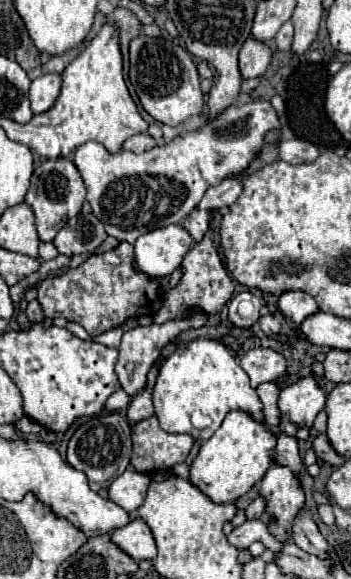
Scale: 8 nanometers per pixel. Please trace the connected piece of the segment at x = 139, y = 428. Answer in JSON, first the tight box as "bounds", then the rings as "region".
{"bounds":[132,419,194,473],"region":[[[142,419],[136,425],[132,425],[132,467],[140,473],[144,471],[156,471],[156,469],[168,469],[182,461],[186,461],[194,437],[190,435],[172,435],[160,429],[158,419]]]}

